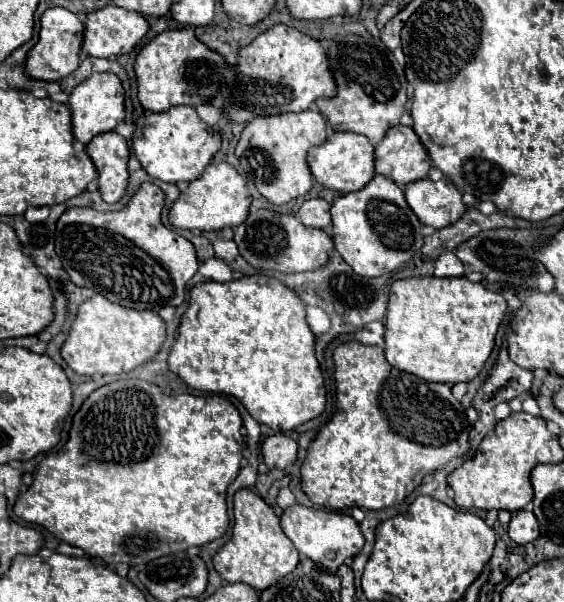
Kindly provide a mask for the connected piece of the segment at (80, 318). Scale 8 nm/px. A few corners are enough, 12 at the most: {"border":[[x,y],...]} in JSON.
{"border":[[96,293],[60,355],[78,375],[150,361],[166,325]]}

